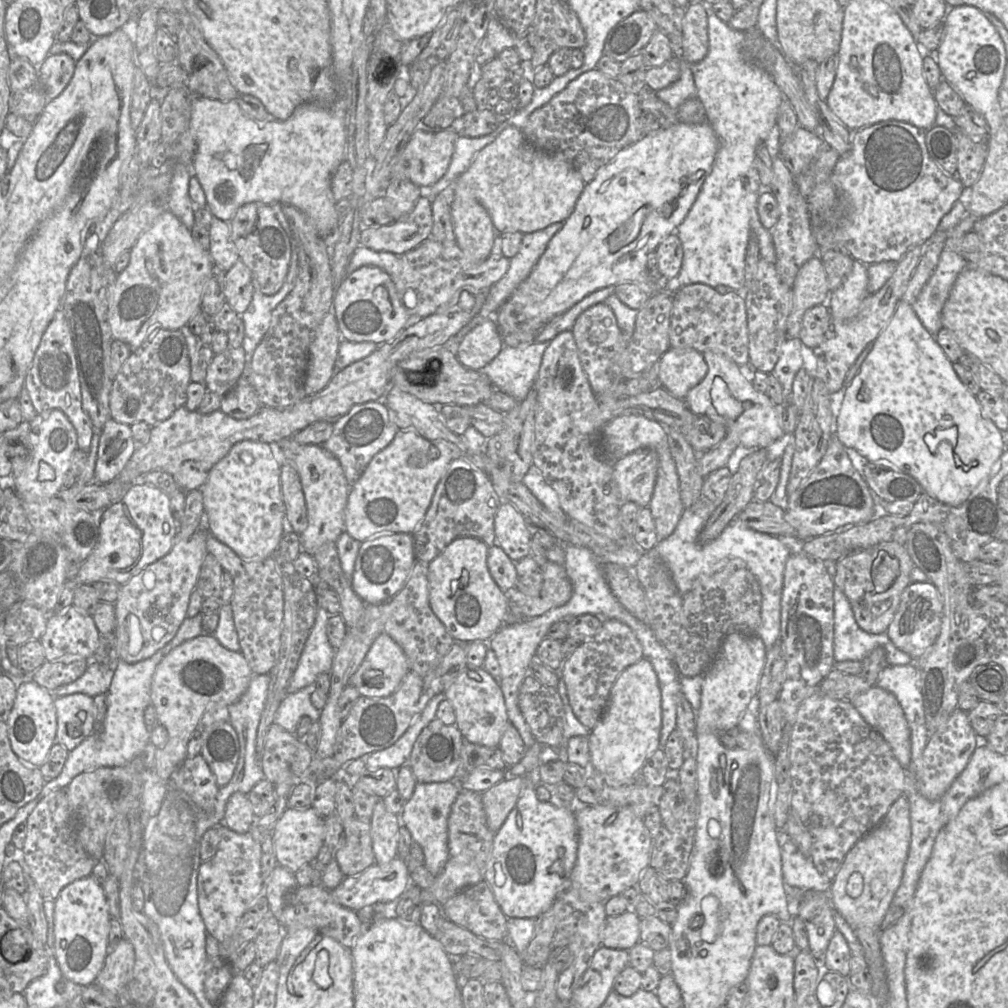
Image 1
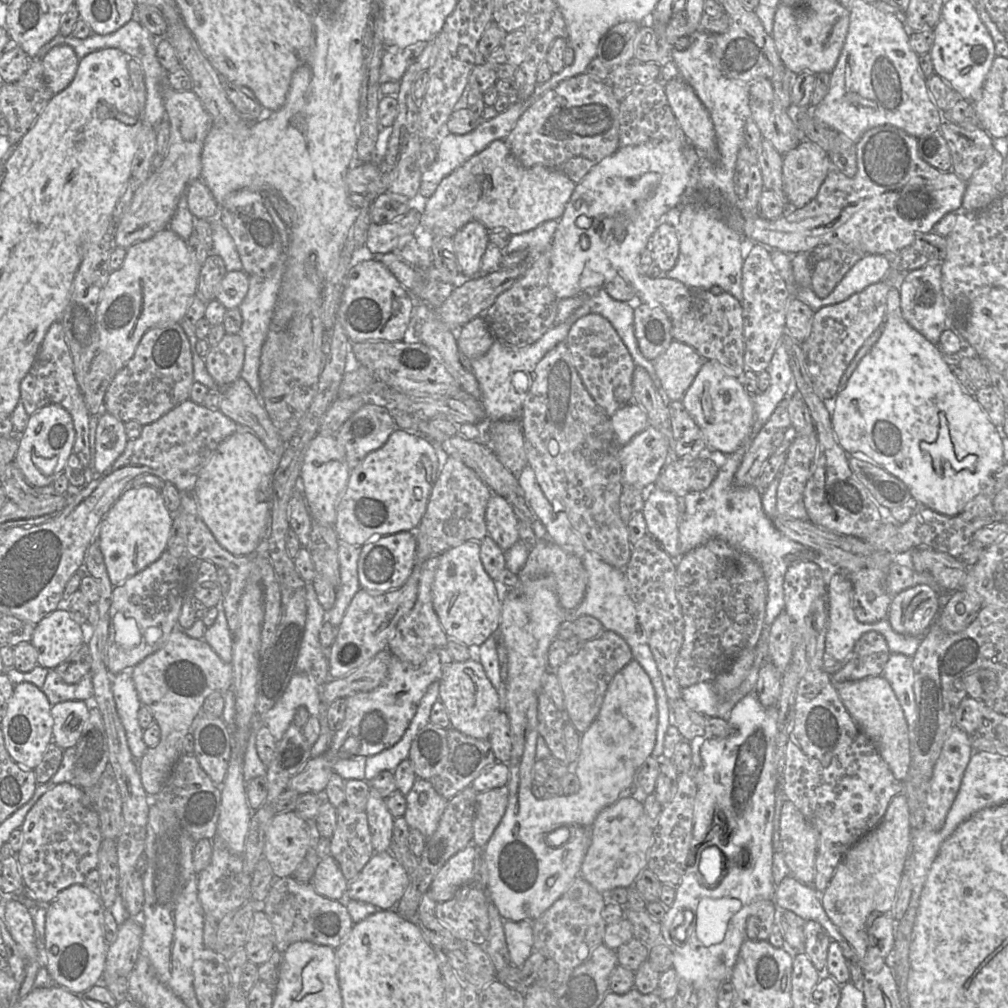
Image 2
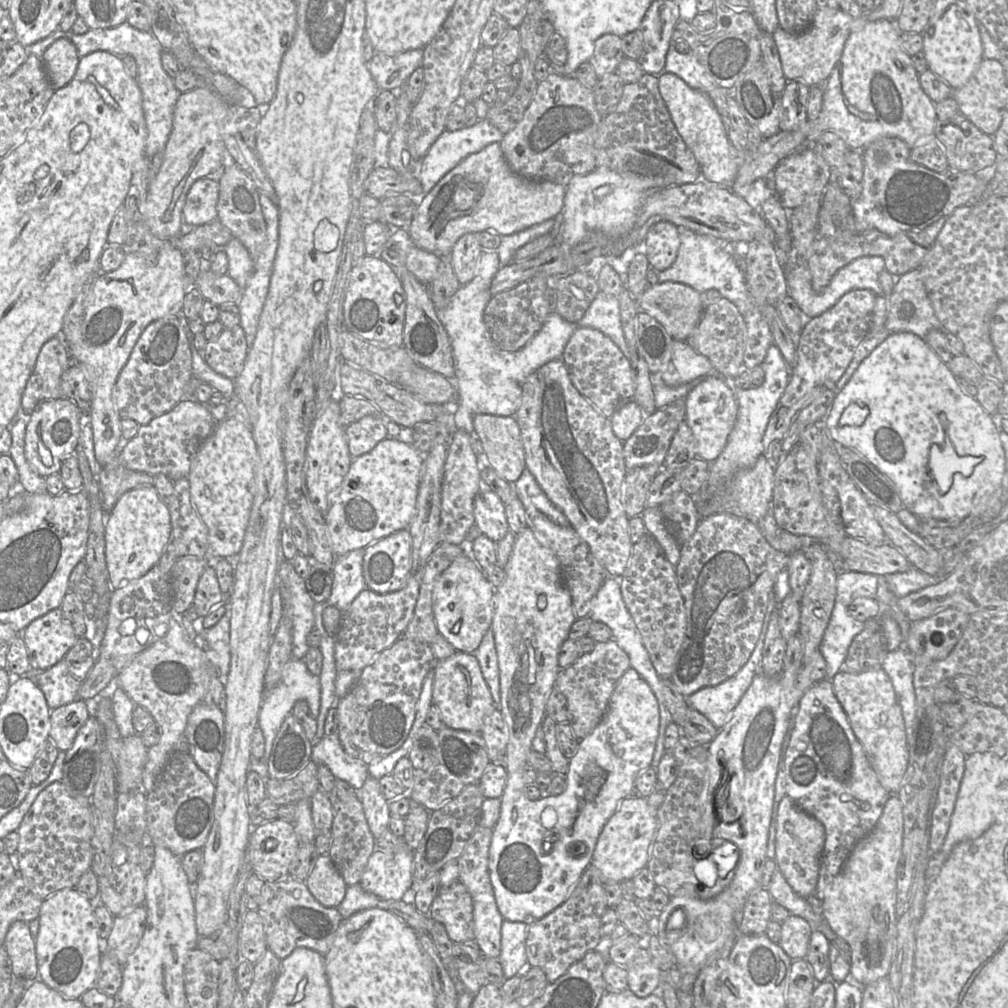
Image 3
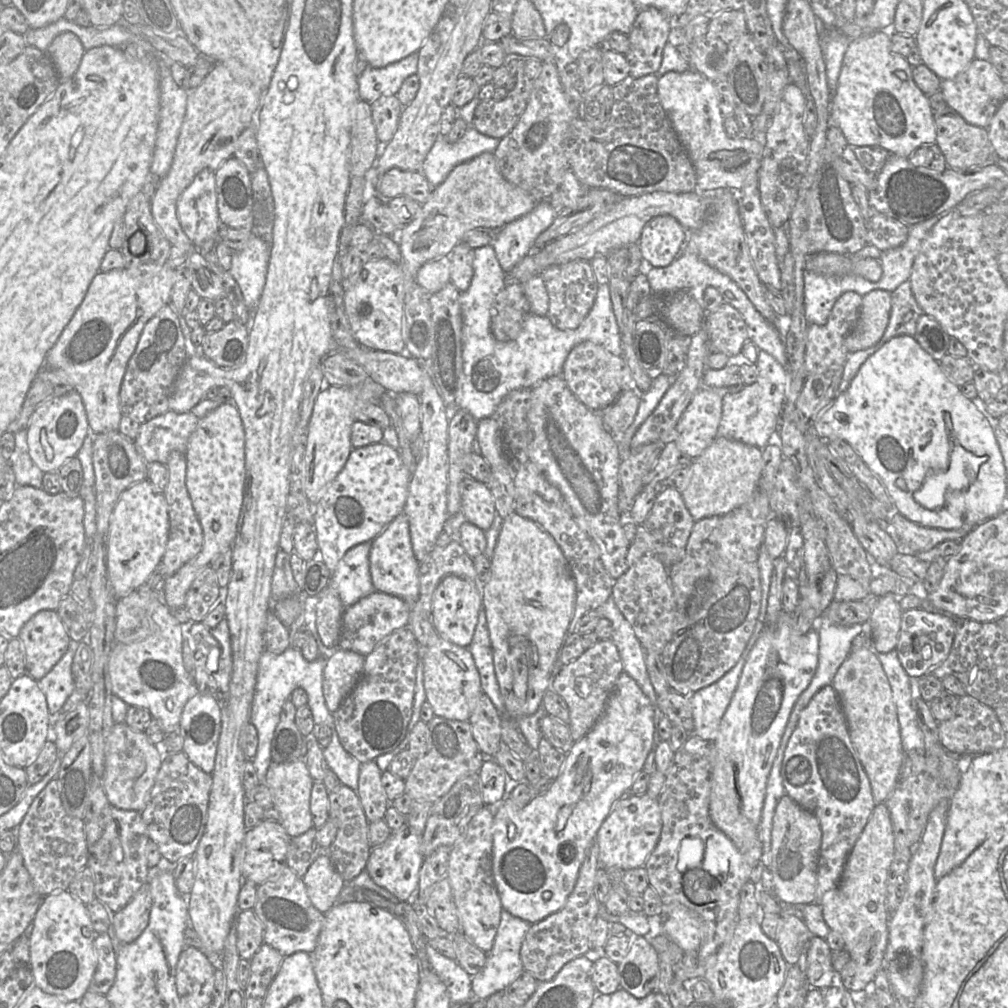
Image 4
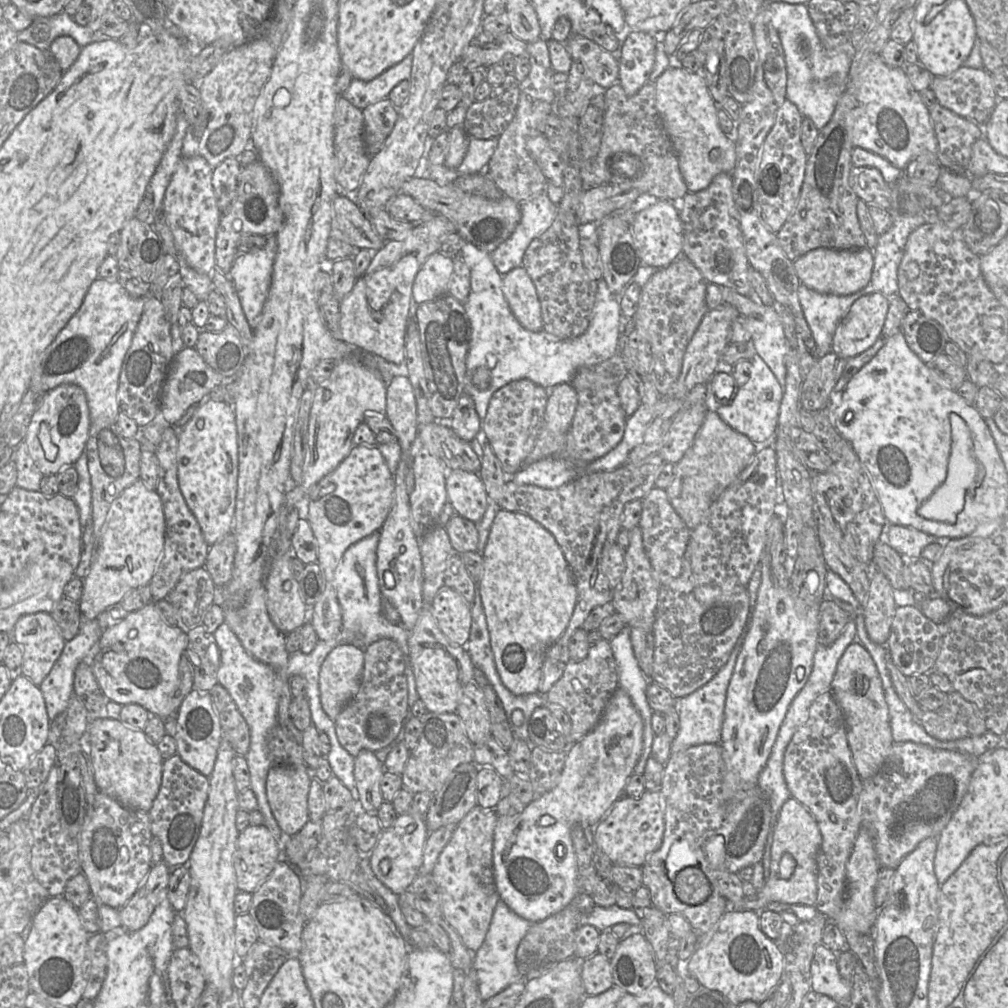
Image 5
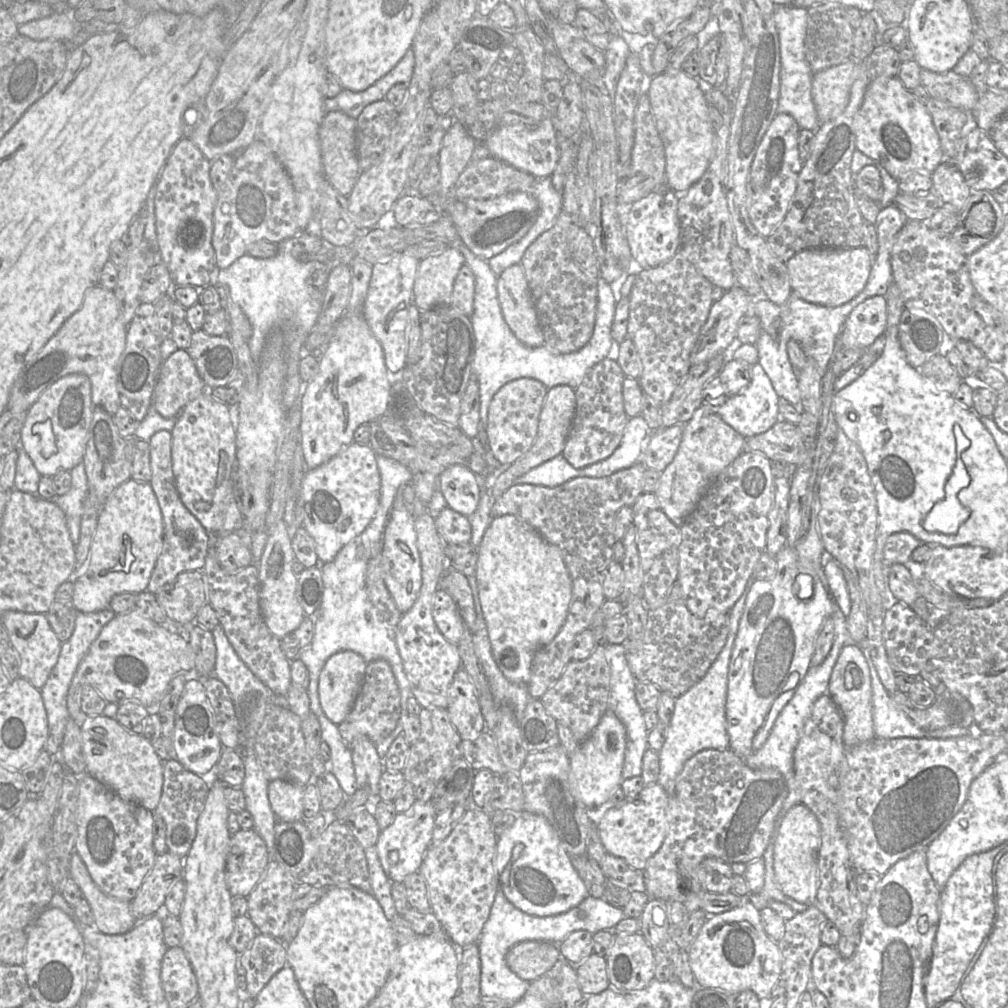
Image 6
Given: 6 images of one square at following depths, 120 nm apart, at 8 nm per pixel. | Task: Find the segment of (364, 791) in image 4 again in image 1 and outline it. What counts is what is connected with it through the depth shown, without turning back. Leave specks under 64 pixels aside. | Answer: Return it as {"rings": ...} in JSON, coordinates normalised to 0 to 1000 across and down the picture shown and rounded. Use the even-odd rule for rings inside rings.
{"rings":[[[376,793],[367,813],[369,842],[373,857],[381,858],[394,850],[397,818],[396,809],[384,804]]]}

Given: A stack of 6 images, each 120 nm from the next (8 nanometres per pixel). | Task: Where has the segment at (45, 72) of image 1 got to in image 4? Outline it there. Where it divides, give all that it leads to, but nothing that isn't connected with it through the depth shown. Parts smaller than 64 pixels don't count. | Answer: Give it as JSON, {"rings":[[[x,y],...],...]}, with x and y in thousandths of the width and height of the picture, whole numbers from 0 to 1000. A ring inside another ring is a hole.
{"rings":[[[63,32],[55,37],[47,52],[62,80],[75,72],[84,49],[74,34]]]}

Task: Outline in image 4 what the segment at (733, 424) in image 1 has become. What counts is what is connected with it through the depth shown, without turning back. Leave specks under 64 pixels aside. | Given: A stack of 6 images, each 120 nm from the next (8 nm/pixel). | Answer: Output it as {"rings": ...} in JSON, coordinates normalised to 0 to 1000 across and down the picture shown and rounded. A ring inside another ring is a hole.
{"rings":[[[702,384],[688,393],[666,435],[678,452],[691,454],[713,433],[716,396],[714,388]]]}

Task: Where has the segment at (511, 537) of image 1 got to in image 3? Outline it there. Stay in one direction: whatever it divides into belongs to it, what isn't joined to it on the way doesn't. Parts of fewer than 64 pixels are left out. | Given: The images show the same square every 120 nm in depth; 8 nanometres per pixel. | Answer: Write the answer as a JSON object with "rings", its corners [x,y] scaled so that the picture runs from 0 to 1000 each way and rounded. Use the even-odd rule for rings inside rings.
{"rings":[[[479,483],[470,496],[471,520],[479,531],[490,538],[498,536],[506,527],[501,500],[487,485]]]}

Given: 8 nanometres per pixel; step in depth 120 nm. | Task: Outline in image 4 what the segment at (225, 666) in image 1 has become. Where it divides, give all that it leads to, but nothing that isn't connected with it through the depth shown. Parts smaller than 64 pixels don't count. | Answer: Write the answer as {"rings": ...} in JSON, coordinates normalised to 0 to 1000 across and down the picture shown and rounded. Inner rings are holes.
{"rings":[[[164,597],[157,600],[151,609],[151,614],[157,621],[157,626],[140,636],[129,639],[115,637],[109,647],[107,664],[112,688],[127,700],[138,700],[147,704],[151,712],[158,716],[162,726],[166,729],[178,725],[182,702],[188,692],[197,688],[197,686],[183,662],[180,618],[171,610],[170,604]]]}

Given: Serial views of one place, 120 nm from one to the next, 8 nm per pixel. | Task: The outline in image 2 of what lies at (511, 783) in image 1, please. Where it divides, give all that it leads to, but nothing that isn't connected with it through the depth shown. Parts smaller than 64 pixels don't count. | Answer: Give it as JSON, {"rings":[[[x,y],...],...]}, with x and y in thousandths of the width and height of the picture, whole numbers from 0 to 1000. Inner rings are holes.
{"rings":[[[503,779],[473,787],[468,838],[474,842],[479,842],[482,839],[497,815],[503,799]]]}

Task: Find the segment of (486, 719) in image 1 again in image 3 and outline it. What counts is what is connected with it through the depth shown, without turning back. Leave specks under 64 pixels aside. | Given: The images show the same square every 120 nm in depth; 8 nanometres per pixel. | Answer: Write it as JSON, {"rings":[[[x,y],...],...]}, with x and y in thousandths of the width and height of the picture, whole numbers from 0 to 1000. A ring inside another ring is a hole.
{"rings":[[[453,646],[442,654],[434,655],[430,664],[429,697],[434,701],[439,719],[476,728],[480,713],[494,701],[488,693],[473,653],[469,648]]]}

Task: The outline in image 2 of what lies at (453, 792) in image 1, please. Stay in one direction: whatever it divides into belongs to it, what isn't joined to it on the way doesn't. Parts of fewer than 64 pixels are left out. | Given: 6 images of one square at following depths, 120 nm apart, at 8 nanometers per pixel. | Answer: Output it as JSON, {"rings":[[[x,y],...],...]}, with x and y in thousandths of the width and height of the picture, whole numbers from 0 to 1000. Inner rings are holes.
{"rings":[[[413,772],[402,790],[400,809],[407,822],[413,822],[425,832],[433,824],[445,794],[436,789],[425,774]]]}

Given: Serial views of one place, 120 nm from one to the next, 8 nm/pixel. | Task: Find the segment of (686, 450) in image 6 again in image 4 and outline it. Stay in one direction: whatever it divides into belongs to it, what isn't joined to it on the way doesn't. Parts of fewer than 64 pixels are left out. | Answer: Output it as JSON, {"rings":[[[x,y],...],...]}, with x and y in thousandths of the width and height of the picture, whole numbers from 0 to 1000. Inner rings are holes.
{"rings":[[[711,433],[711,435],[698,446],[698,448],[694,452],[688,455],[687,464],[686,464],[686,474],[685,474],[682,482],[676,488],[676,490],[677,490],[677,493],[678,493],[678,496],[680,498],[682,505],[684,506],[685,510],[687,511],[687,513],[689,517],[692,517],[692,516],[700,514],[700,513],[705,513],[705,512],[716,512],[716,511],[732,504],[733,502],[737,501],[748,491],[748,489],[752,483],[752,480],[753,480],[753,477],[754,477],[754,474],[756,471],[756,466],[758,463],[756,447],[757,447],[757,445],[752,444],[750,442],[739,440],[735,438],[728,437],[725,435]]]}

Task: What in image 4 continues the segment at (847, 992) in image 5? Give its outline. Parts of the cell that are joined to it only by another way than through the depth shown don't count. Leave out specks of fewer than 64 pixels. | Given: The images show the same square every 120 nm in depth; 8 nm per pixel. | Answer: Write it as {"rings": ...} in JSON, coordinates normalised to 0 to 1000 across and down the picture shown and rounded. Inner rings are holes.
{"rings":[[[805,930],[800,948],[800,971],[805,980],[819,982],[831,974],[830,966],[824,957],[824,944],[818,932]]]}

